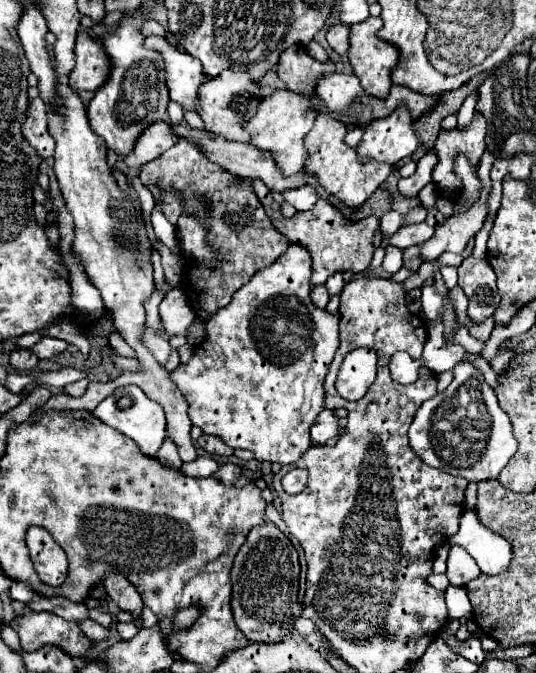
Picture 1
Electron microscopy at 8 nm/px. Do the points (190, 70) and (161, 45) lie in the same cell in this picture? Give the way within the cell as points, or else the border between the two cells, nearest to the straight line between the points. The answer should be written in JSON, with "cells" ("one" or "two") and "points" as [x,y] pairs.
{"cells":"one","points":[[175,58]]}

